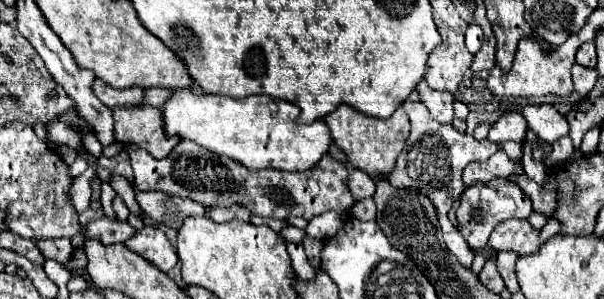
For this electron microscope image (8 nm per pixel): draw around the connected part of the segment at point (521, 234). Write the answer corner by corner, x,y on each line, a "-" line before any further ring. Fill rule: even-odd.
510,219
500,223
490,241
488,247
496,251
516,251
518,255
530,255
532,251
538,251
540,241
538,241
538,229
534,229
528,221
522,219

